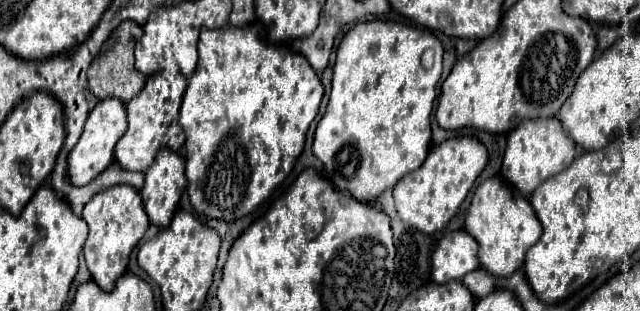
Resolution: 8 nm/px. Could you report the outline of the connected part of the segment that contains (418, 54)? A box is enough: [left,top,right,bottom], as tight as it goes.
[314,21,442,203]

